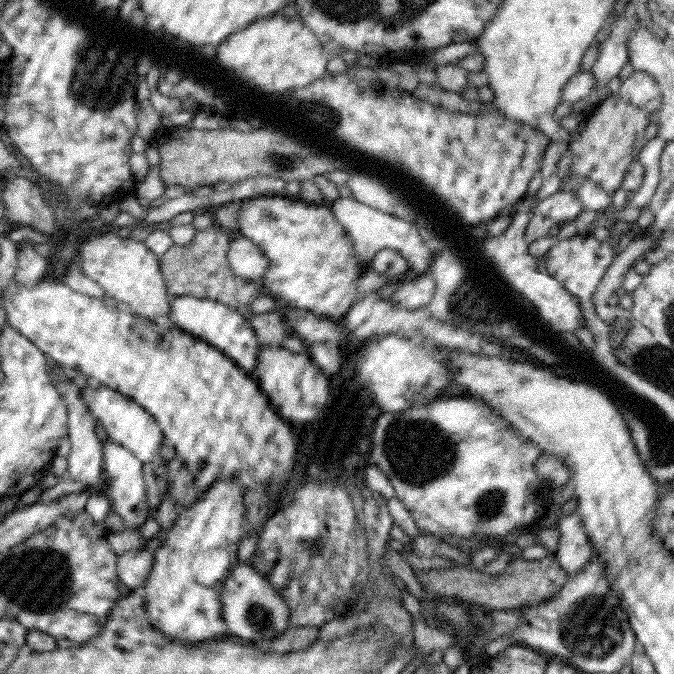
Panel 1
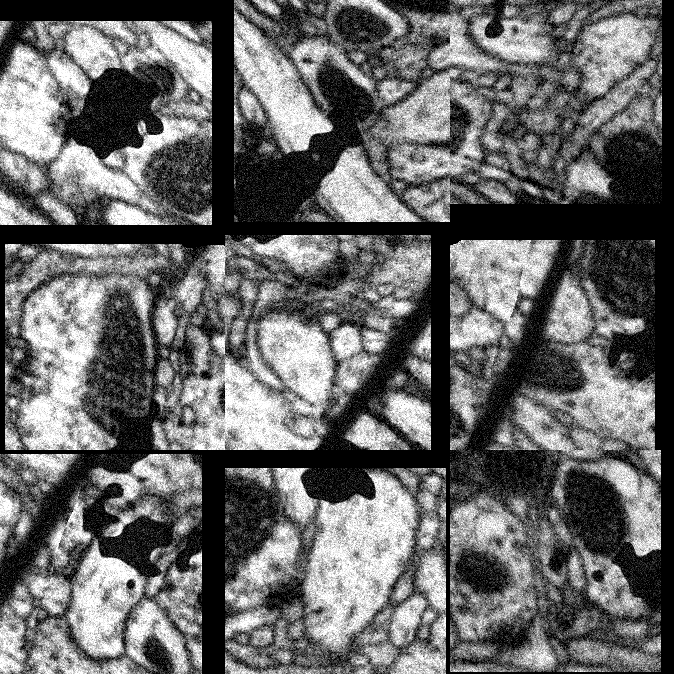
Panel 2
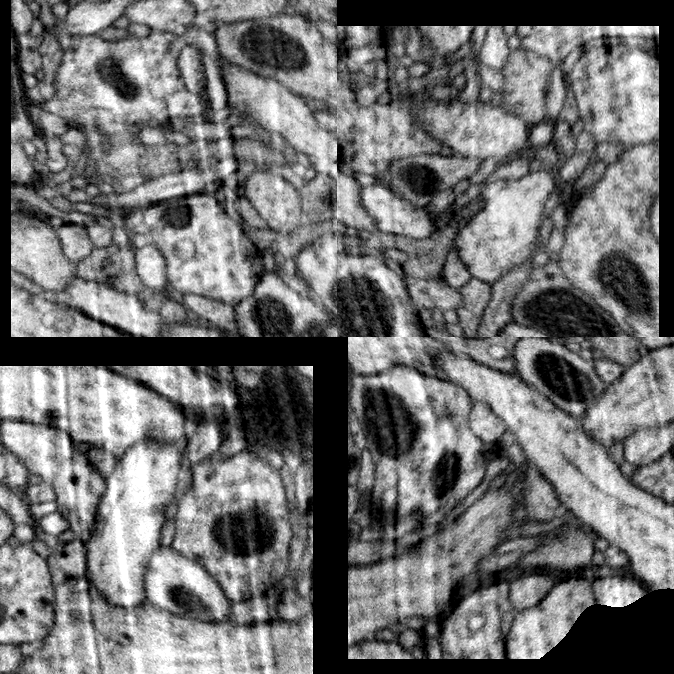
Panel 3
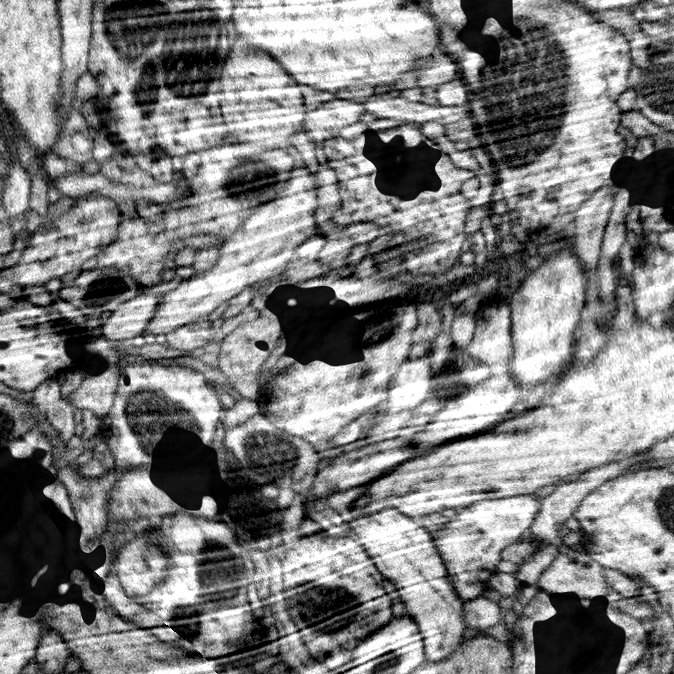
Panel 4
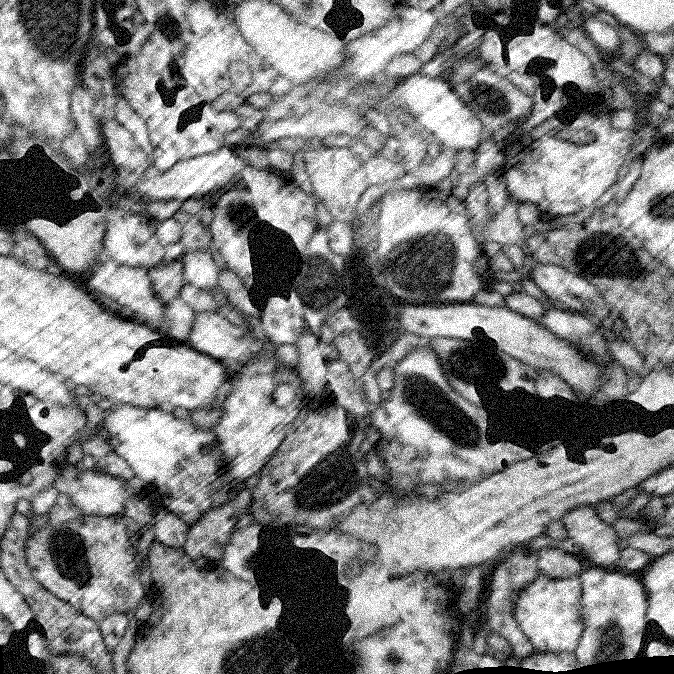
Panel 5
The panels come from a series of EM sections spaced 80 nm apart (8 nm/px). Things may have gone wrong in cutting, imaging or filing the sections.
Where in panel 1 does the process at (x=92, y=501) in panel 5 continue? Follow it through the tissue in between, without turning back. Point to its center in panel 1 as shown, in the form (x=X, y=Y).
(x=16, y=527)

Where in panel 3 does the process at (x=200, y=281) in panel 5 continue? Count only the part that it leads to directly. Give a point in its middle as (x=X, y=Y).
(x=151, y=264)

